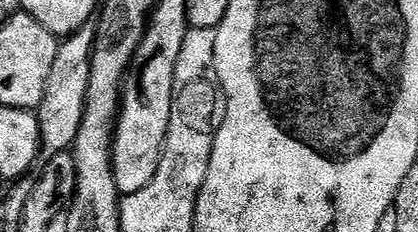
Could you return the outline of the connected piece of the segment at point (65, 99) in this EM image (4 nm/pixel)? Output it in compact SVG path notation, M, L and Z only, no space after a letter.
M88 25L66 36L59 44L53 70L49 73L49 85L45 85L45 97L37 109L37 122L41 129L43 146L41 155L44 160L52 159L59 151L71 151L75 146L89 97L96 34L96 28Z

